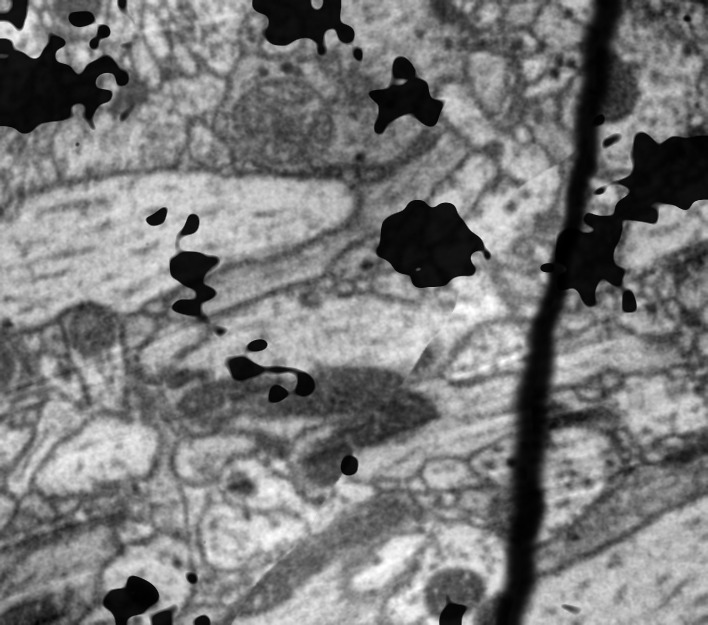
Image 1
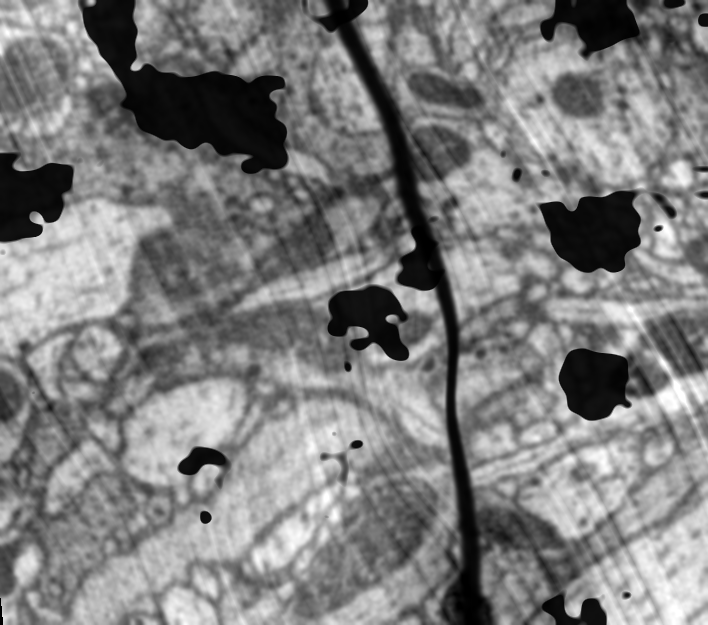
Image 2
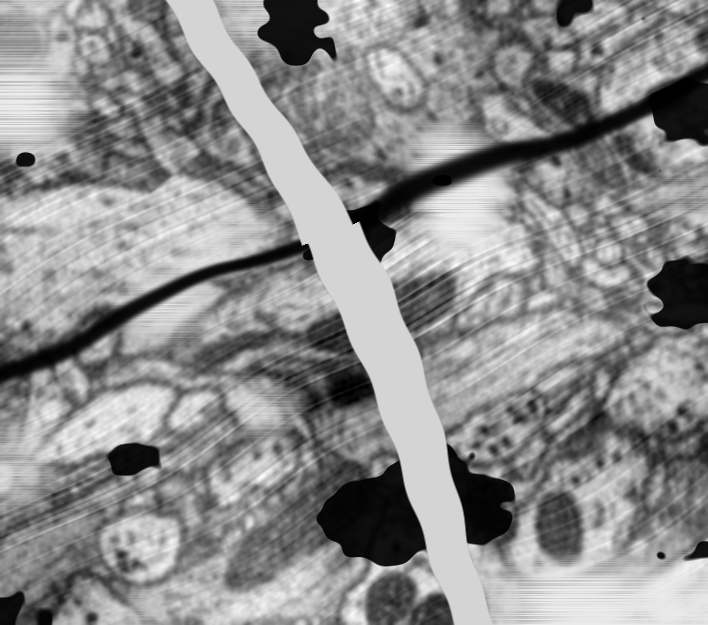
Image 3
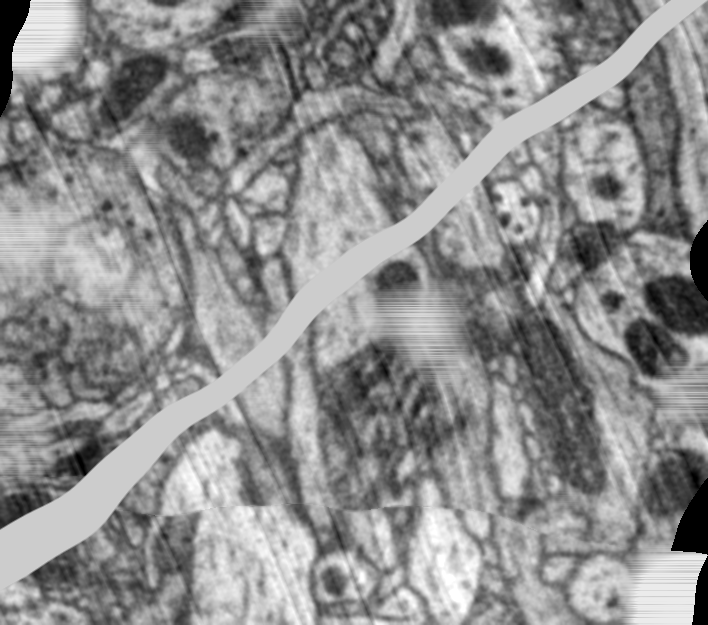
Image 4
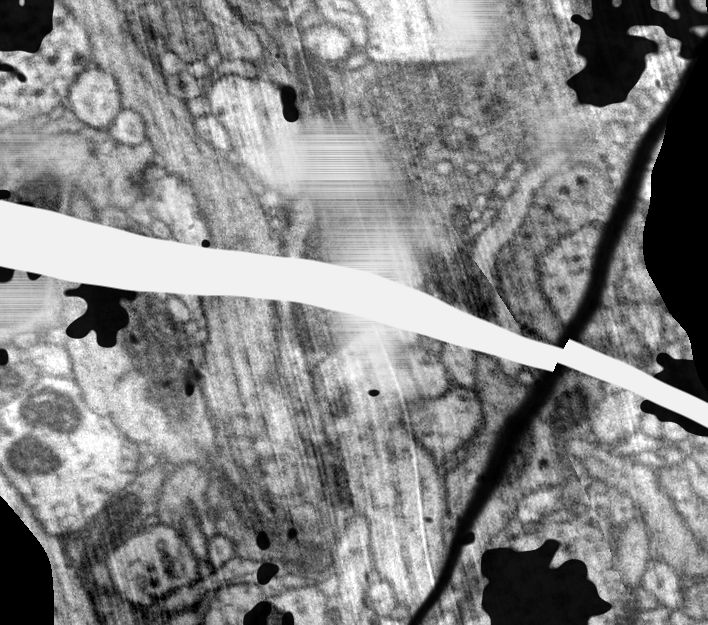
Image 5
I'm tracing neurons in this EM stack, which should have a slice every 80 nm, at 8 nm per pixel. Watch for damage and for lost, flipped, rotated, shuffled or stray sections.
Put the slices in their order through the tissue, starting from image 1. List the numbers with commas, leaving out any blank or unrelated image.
1, 3, 4, 2, 5

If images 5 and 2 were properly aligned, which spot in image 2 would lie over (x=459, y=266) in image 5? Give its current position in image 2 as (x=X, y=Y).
(x=342, y=226)

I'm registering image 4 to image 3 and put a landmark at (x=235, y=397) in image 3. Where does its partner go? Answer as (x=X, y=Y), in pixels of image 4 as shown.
(x=436, y=442)

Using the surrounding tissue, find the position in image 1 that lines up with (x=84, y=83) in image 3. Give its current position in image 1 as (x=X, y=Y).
(x=142, y=61)

